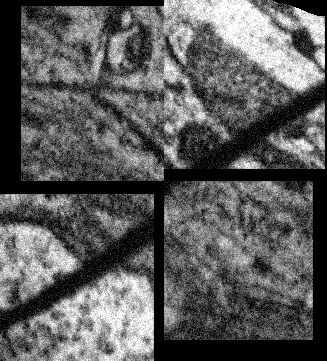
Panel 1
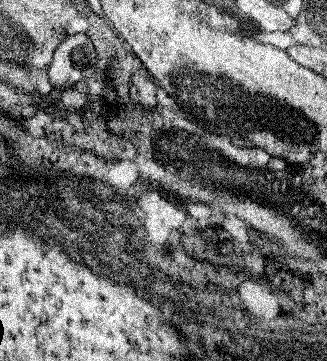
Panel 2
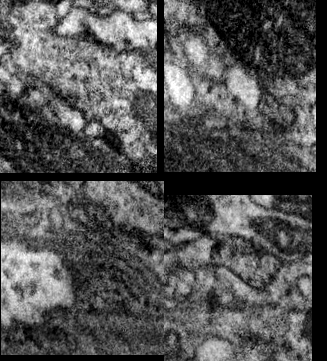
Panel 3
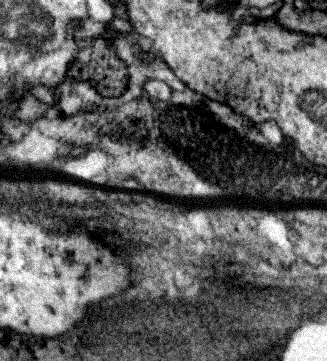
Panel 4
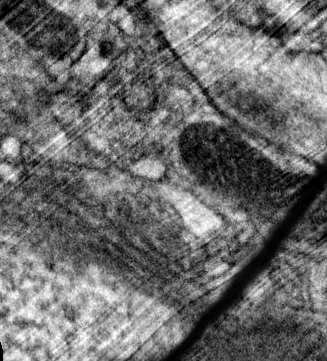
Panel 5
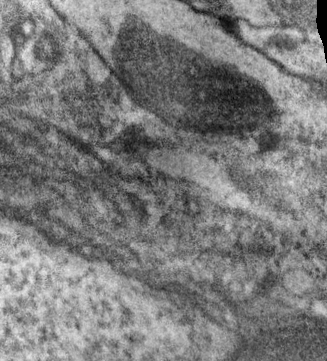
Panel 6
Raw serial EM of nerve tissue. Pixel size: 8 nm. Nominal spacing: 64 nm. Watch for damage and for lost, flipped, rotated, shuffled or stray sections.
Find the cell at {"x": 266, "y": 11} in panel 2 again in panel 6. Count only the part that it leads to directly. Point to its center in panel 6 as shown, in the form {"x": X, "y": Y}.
{"x": 249, "y": 4}

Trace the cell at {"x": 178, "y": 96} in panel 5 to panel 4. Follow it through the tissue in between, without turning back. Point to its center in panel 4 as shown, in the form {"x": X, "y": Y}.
{"x": 158, "y": 89}

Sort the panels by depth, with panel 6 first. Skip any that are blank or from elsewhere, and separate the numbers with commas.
6, 1, 2, 5, 4, 3

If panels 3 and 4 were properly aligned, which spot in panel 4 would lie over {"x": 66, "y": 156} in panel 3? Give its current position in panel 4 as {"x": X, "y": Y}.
{"x": 244, "y": 165}

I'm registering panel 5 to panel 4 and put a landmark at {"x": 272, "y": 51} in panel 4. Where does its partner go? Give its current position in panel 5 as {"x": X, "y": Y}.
{"x": 312, "y": 91}

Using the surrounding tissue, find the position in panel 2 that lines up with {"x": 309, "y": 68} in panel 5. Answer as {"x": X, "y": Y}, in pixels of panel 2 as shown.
{"x": 270, "y": 64}

